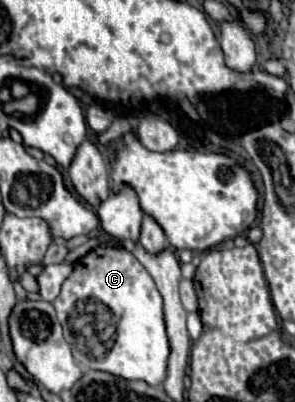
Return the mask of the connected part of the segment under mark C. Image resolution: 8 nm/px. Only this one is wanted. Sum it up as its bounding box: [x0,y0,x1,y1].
[52,245,170,385]

